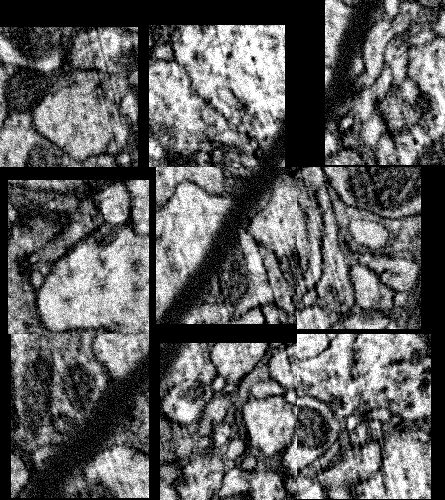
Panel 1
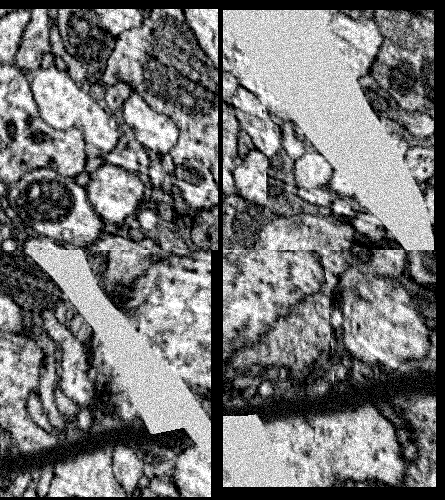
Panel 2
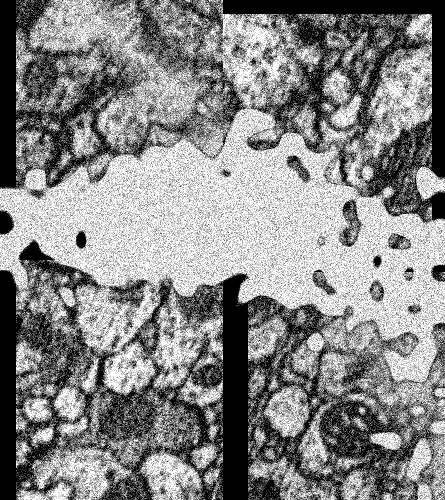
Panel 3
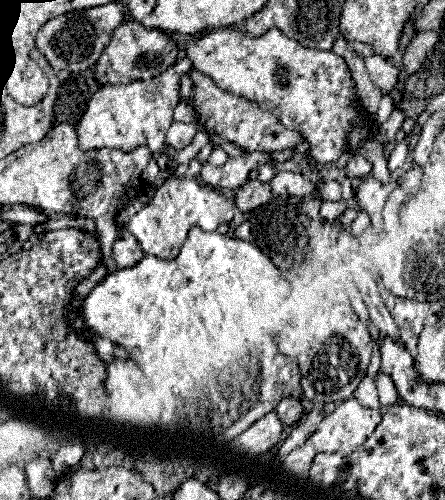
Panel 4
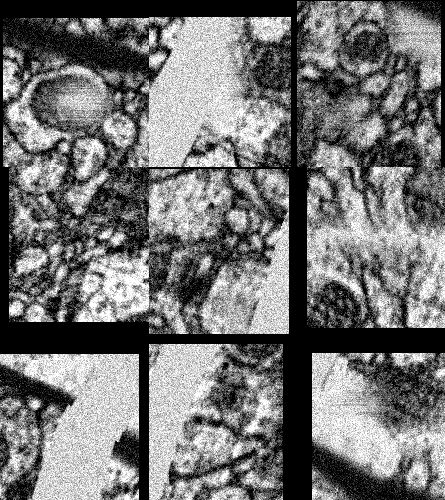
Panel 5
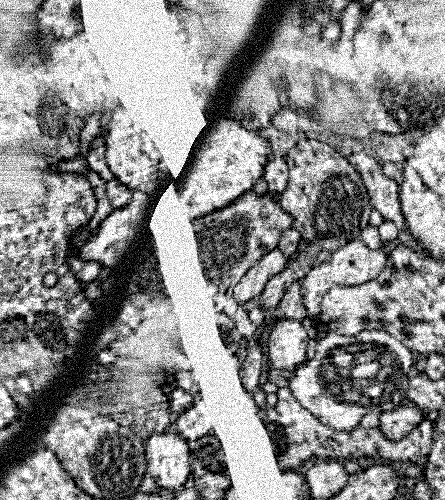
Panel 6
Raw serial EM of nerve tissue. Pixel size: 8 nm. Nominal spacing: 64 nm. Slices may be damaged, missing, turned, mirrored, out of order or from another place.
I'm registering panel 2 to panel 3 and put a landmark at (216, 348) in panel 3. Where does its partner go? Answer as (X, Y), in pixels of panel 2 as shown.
(186, 148)

